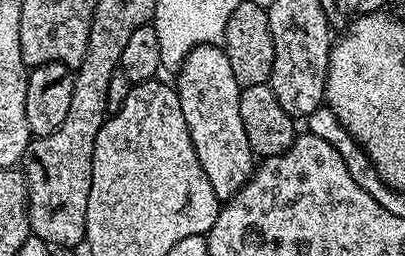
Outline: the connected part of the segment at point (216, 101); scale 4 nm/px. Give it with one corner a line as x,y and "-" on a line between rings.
223,46
195,47
181,63
174,86
182,101
182,117
186,117
194,149
210,185
214,185
214,193
222,201
233,199
252,176
254,156
250,141
246,141
242,113
238,113
242,88
234,77
234,69
230,69

